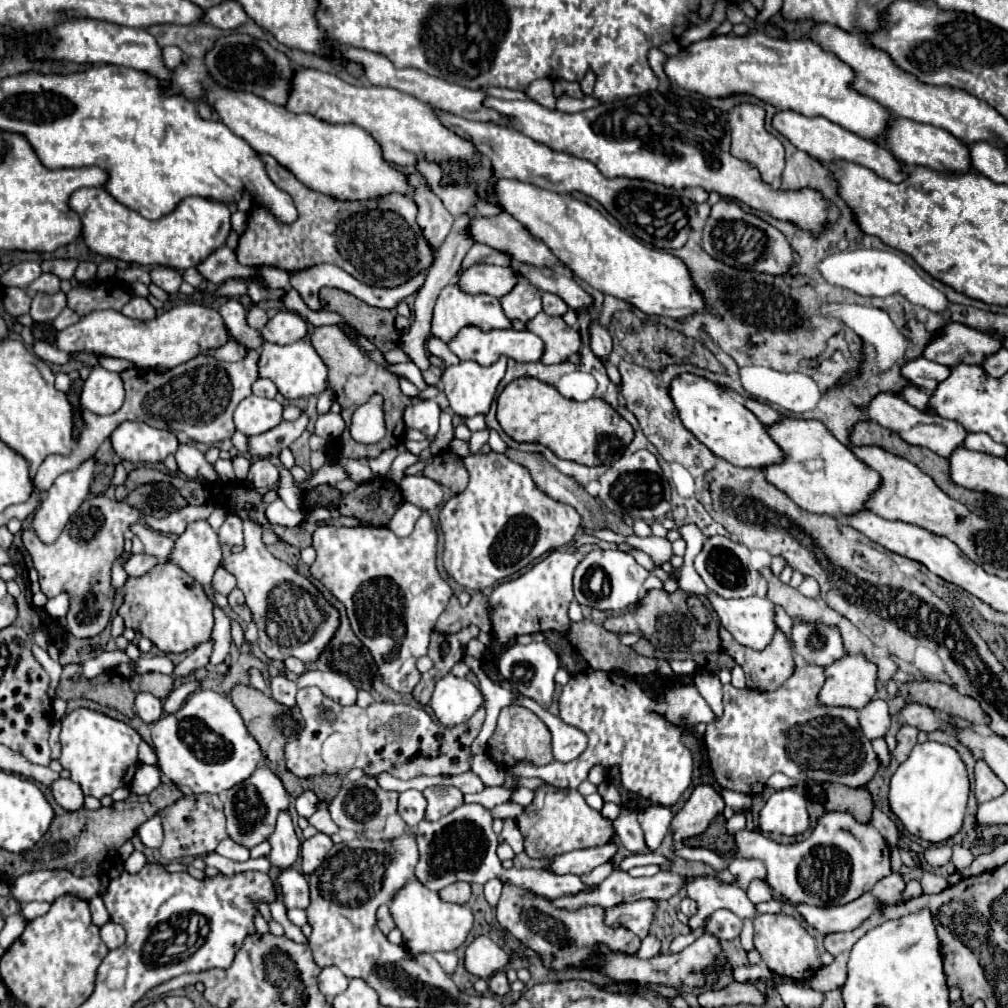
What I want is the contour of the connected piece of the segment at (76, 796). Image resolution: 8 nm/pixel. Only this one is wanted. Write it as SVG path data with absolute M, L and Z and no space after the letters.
M57 778L51 782L51 790L57 804L63 806L65 810L79 810L83 806L83 792L73 780Z

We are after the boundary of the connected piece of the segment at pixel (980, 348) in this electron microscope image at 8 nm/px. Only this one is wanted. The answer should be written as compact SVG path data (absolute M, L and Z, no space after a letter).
M947 324L943 332L929 342L923 356L945 366L957 366L957 362L981 366L981 362L985 362L985 358L995 354L999 348L1003 348L1003 344L997 336L963 324Z

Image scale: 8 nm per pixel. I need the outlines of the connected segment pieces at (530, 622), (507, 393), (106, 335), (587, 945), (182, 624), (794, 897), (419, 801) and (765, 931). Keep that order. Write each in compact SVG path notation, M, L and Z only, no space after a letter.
M553 550L545 560L535 564L519 578L499 584L489 594L491 622L497 640L505 644L519 634L533 634L533 632L547 632L547 630L557 630L565 634L571 624L567 616L567 608L573 600L573 570L577 568L577 564L579 560L575 558L573 552Z
M519 378L505 386L497 398L497 420L505 434L513 440L539 442L553 450L559 458L585 466L609 466L623 456L633 440L631 424L621 418L605 400L569 400L555 386L537 378Z
M183 304L147 322L127 318L117 310L93 310L77 324L61 330L55 344L67 354L91 352L97 356L125 358L139 368L175 368L207 348L223 346L227 340L227 328L217 310L199 304Z
M503 886L503 894L497 904L497 922L503 930L511 932L521 944L533 948L543 956L543 964L555 970L563 970L567 966L579 966L593 952L593 946L603 942L613 950L621 952L637 952L639 938L625 928L609 928L603 924L603 908L585 906L575 912L557 910L545 898L535 896L527 890L519 890L517 886Z
M159 562L153 566L147 574L141 578L127 578L123 588L123 604L119 606L119 616L123 616L125 626L133 628L135 632L141 632L145 638L149 638L159 650L163 652L187 652L191 648L197 648L199 644L207 642L211 638L213 630L213 604L205 596L203 586L189 578L177 564L173 562Z
M825 812L819 820L815 830L809 838L793 844L777 844L771 838L763 836L759 830L741 830L734 835L737 852L744 858L761 859L766 865L767 873L765 880L767 884L777 890L783 898L789 902L805 902L811 906L829 908L833 904L849 904L857 900L861 894L869 892L877 880L891 874L889 864L889 844L877 830L873 830L871 824L857 822L849 812Z
M407 790L407 792L399 794L399 810L403 814L403 820L411 828L415 828L419 824L419 820L423 820L425 808L427 808L427 802L425 802L423 792L419 792L419 790Z
M757 914L755 916L755 948L761 952L763 960L773 972L785 974L789 978L807 980L821 968L821 958L815 946L815 938L801 926L795 916L789 914Z

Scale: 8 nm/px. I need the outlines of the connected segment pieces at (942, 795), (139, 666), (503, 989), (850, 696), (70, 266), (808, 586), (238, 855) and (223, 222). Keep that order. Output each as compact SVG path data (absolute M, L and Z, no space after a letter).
M941 742L915 744L909 758L891 776L889 806L903 826L927 842L943 842L961 830L969 796L969 778L959 752Z
M166 655L159 656L139 656L135 662L133 662L133 668L135 672L139 674L145 674L145 672L165 672L165 674L171 674L173 672L173 664Z
M503 970L497 972L497 974L493 974L493 976L489 978L489 990L491 990L493 994L497 994L497 996L505 996L505 994L511 992L511 986L509 986L507 976L505 976Z
M845 654L837 662L825 668L825 686L819 694L819 702L825 706L849 706L849 708L863 708L877 692L877 666L875 662L867 660L865 654Z
M55 258L55 260L43 260L41 262L41 268L43 272L53 272L55 276L59 276L61 280L71 280L73 274L75 274L75 268L77 268L77 260L75 258Z
M805 576L803 582L801 582L801 586L799 586L797 590L799 590L803 596L807 596L807 598L817 598L817 596L819 596L819 584L817 584L817 580L811 578L811 576Z
M225 838L217 850L217 854L225 856L225 858L231 858L231 860L237 860L237 862L245 862L249 860L249 850L245 850L245 846L237 846L237 842L233 842L231 838Z
M81 188L71 196L69 206L81 216L83 236L93 252L143 266L169 266L175 270L199 266L213 250L225 246L231 234L229 206L197 196L185 198L161 220L143 218L117 202L105 188Z

